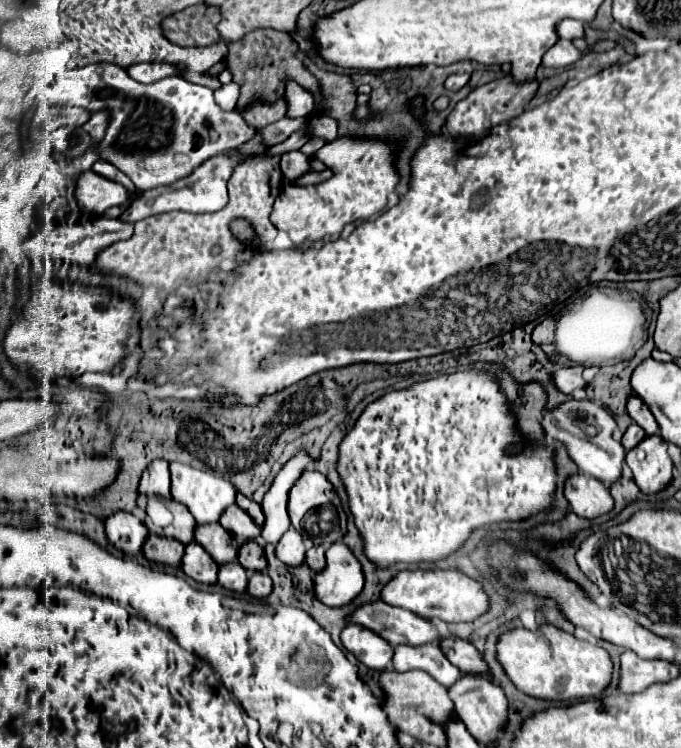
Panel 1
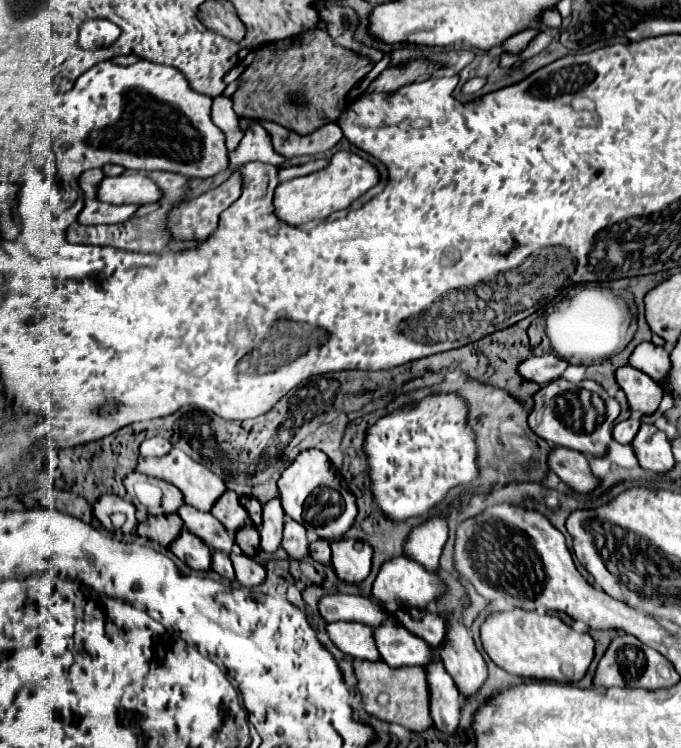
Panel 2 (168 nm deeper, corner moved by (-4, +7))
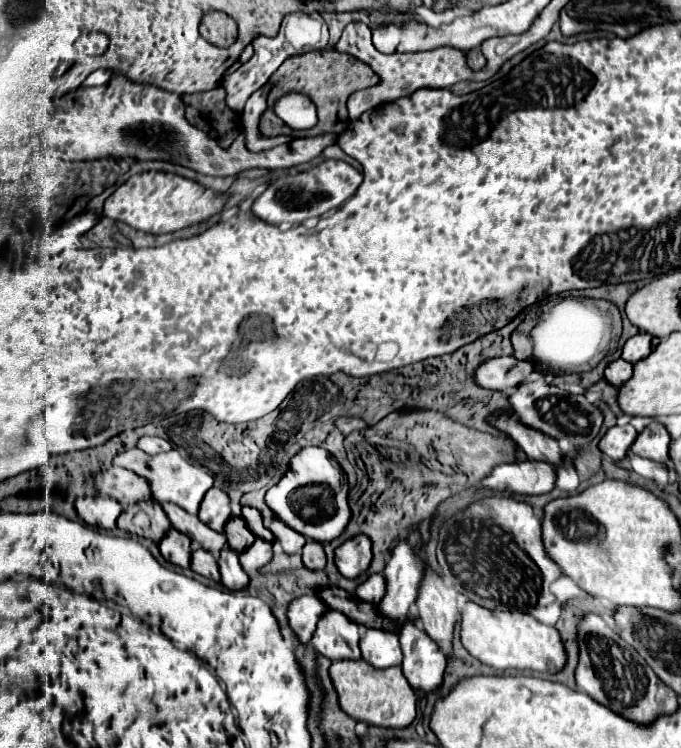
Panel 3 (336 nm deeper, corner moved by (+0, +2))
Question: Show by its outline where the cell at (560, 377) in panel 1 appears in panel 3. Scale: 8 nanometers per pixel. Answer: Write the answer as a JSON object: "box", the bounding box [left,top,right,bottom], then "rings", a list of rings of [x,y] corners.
{"box":[476,357,534,391],"rings":[[[498,357],[480,365],[476,381],[480,381],[480,385],[486,389],[516,391],[518,385],[522,385],[532,373],[534,365],[530,361],[518,361],[516,357]]]}

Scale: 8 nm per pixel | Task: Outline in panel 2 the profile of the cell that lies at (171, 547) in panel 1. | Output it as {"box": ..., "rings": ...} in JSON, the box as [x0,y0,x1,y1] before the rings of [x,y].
{"box":[136,514,182,546],"rings":[[[172,514],[172,516],[154,516],[146,522],[140,522],[136,532],[140,536],[146,536],[154,542],[158,542],[160,546],[168,546],[172,540],[176,540],[176,536],[182,532],[182,520],[180,516]]]}

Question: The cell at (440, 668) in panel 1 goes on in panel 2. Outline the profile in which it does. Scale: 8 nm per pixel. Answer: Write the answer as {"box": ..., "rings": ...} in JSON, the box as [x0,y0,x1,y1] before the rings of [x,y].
{"box":[374,622,436,668],"rings":[[[396,622],[384,624],[384,628],[374,628],[374,636],[380,648],[380,658],[392,668],[424,666],[436,656],[432,646]]]}

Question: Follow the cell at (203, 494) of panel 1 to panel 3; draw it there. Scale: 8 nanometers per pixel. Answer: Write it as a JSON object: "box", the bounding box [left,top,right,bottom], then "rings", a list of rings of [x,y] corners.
{"box":[114,447,214,515],"rings":[[[138,447],[134,449],[128,449],[124,453],[120,453],[116,459],[114,459],[114,465],[120,465],[124,469],[130,469],[134,471],[136,475],[148,479],[150,487],[152,487],[152,495],[158,503],[176,503],[180,505],[184,511],[188,513],[194,513],[198,515],[198,509],[200,509],[200,503],[206,495],[206,491],[214,485],[214,479],[202,469],[202,467],[196,467],[196,465],[190,465],[188,461],[184,461],[180,457],[180,453],[176,451],[168,451],[168,453],[160,453],[160,455],[146,455],[144,451],[140,451]]]}

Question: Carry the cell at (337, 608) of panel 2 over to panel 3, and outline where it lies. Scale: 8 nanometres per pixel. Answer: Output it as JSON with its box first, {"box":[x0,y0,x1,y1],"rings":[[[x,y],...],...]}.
{"box":[288,595,330,643],"rings":[[[316,595],[298,597],[296,601],[292,601],[292,605],[288,607],[288,617],[290,617],[290,627],[294,629],[300,641],[308,643],[312,639],[312,633],[316,631],[320,617],[328,609],[330,607]]]}

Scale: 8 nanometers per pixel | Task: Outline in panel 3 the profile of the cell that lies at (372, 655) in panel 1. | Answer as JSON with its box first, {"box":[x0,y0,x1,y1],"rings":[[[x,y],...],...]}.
{"box":[310,611,362,661],"rings":[[[328,611],[320,621],[314,631],[314,637],[310,641],[314,649],[332,659],[332,661],[342,661],[342,659],[362,659],[360,653],[360,627],[356,621],[348,619],[340,611]]]}

